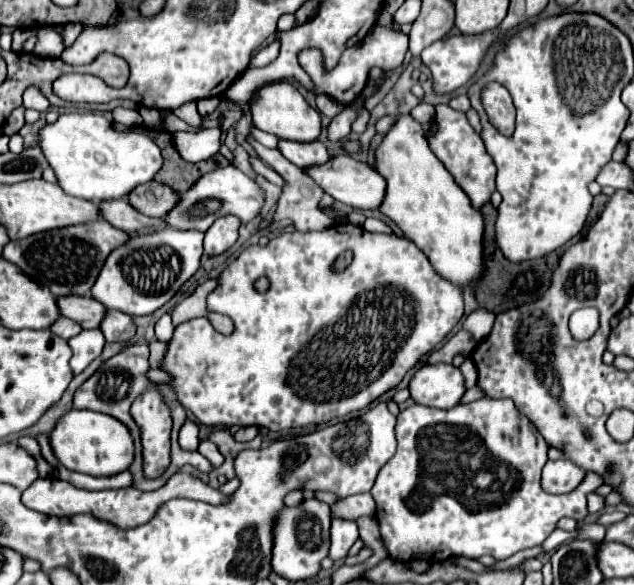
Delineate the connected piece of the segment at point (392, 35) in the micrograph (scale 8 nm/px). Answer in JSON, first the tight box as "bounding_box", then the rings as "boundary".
{"bounding_box":[301,24,409,106],"boundary":[[[377,24],[359,46],[347,48],[343,52],[343,56],[341,56],[341,60],[339,60],[339,64],[335,68],[327,70],[323,66],[323,58],[321,58],[319,52],[307,52],[305,64],[301,64],[301,68],[311,76],[313,84],[315,84],[315,94],[327,94],[335,102],[341,102],[341,104],[347,106],[363,92],[363,88],[367,84],[369,70],[373,66],[379,66],[381,70],[395,70],[395,68],[399,68],[403,64],[403,58],[407,54],[407,44],[409,44],[409,36],[403,30],[387,28],[387,26]]]}

